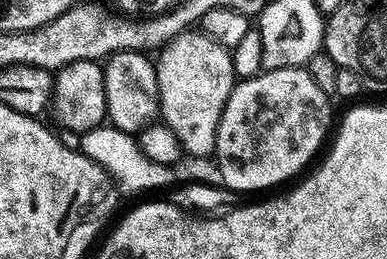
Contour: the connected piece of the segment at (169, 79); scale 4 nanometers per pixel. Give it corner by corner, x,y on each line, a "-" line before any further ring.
189,29
178,33
169,43
164,44
159,52
160,60
155,60
156,80
160,90
160,114
163,122
174,129
178,141
182,141
185,152
191,155
211,156
216,149
216,130
218,121
224,112
226,101
230,97
233,87
238,80
234,73
232,64
232,53
229,48
224,47
218,41
205,35
199,29

